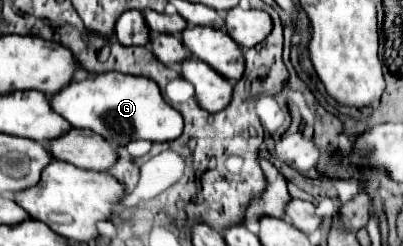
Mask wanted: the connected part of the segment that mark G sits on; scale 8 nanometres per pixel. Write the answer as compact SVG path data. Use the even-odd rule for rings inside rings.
M97 73L93 79L85 77L79 81L71 81L65 89L55 93L51 97L53 109L63 115L73 127L79 129L91 129L111 141L115 147L125 147L129 141L145 139L151 143L163 143L163 141L175 141L183 133L183 117L177 109L173 109L161 95L159 85L149 77L137 77L137 75L125 75L125 73Z

